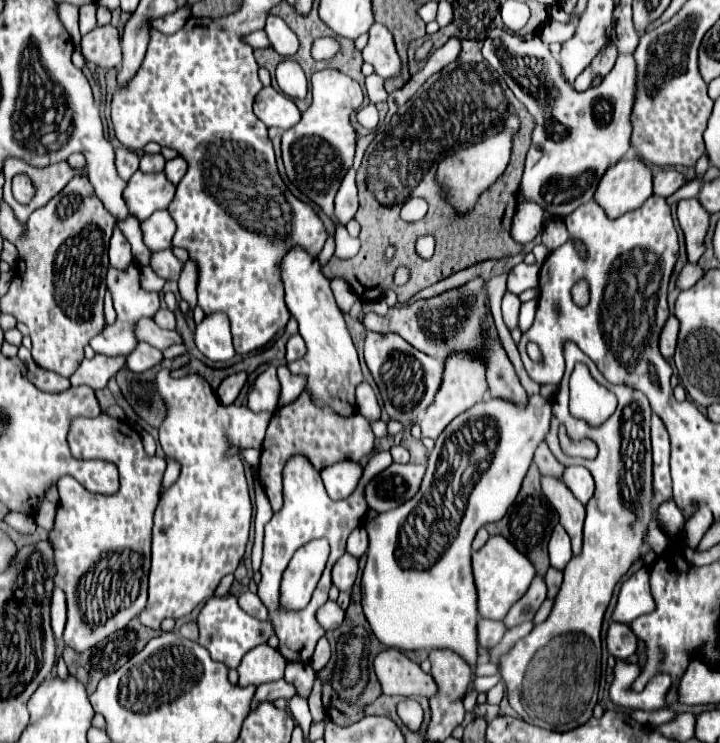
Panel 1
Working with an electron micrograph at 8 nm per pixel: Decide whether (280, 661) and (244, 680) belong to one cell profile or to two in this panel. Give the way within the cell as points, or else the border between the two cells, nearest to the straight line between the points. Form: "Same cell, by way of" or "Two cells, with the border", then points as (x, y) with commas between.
Same cell, by way of (264, 677)

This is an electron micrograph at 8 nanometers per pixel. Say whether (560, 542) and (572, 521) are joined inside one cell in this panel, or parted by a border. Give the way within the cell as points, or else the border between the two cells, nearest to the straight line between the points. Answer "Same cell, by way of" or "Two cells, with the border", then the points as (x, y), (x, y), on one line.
Two cells, with the border (559, 524), (561, 524), (565, 528), (565, 531), (567, 531), (569, 537), (571, 537), (574, 556)

